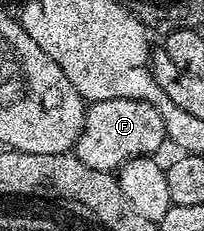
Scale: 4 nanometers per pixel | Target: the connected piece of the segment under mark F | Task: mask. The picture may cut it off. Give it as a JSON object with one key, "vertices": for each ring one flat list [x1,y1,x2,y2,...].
{"vertices":[[141,100,97,101,87,107,87,116,83,128,75,142,73,153,89,169,118,172,123,164,139,155,154,156,165,145,166,127,160,114,150,103]]}

